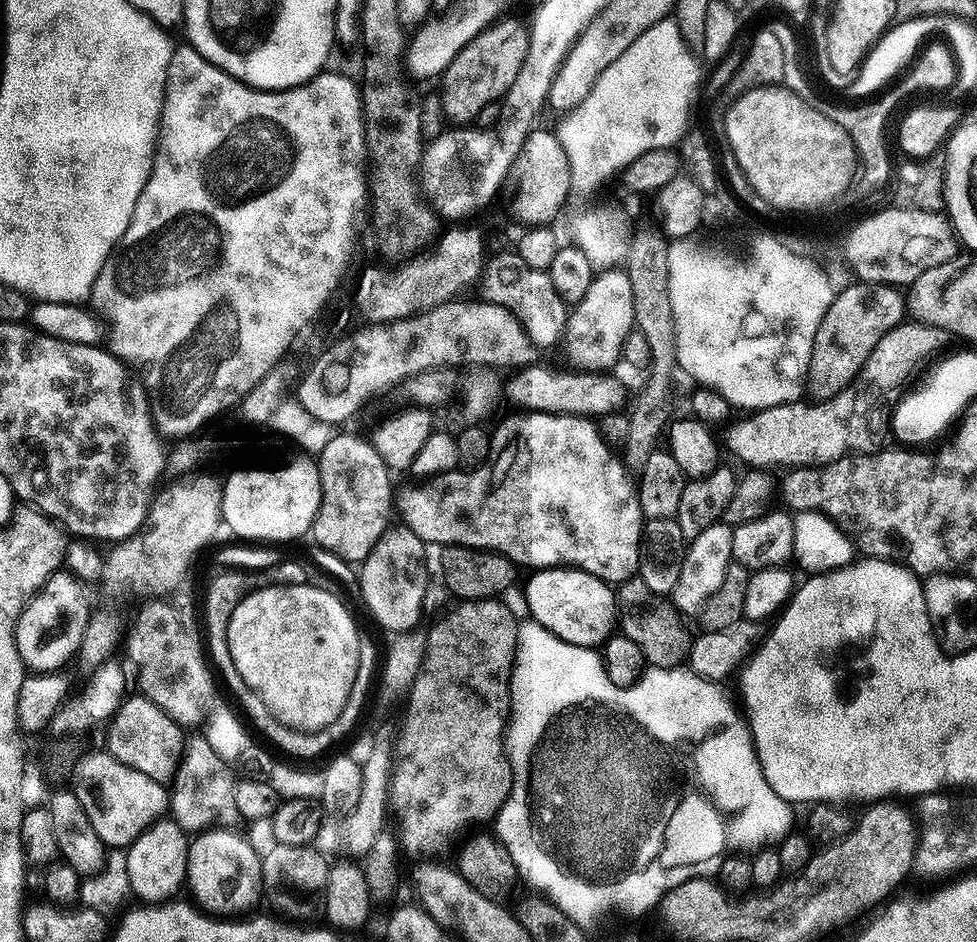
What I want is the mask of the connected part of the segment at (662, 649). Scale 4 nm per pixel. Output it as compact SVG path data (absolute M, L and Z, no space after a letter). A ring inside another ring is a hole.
M631 576L615 589L616 618L619 631L642 650L645 661L653 668L679 668L688 659L690 636L680 626L681 619L676 609L665 597L654 594L640 580ZM680 621L680 622L679 622Z

